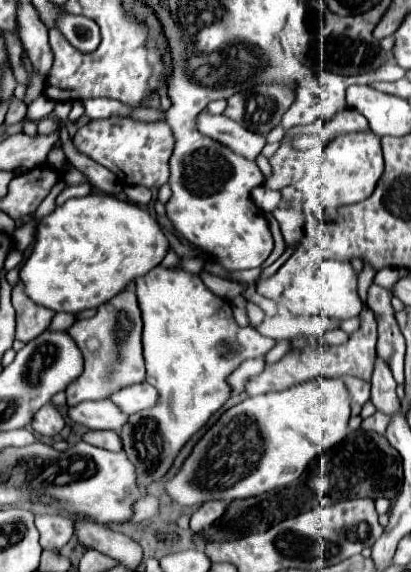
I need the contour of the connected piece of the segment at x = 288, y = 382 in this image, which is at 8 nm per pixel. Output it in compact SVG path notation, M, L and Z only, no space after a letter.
M365 306L361 312L361 328L357 332L353 332L349 336L349 340L341 346L325 346L321 350L309 350L309 352L289 352L285 354L279 362L267 366L261 376L255 376L253 380L249 380L247 384L247 394L255 396L255 394L267 394L267 392L279 392L279 390L287 390L293 384L301 384L301 382L309 382L315 378L339 378L343 374L361 378L365 382L371 380L373 376L373 368L375 368L375 358L377 358L377 322L373 318L373 312Z

